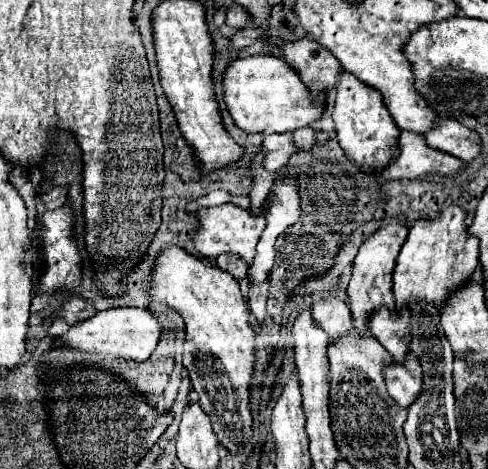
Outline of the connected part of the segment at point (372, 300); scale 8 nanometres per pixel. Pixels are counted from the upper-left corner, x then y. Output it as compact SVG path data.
M386 225L380 227L378 231L374 231L360 247L354 265L352 265L352 277L348 283L348 297L350 297L350 311L356 323L356 329L364 335L368 333L366 327L366 319L368 315L378 309L378 307L388 307L390 311L394 311L394 295L392 295L392 271L394 271L394 263L398 257L398 251L402 247L402 243L408 237L408 225Z

